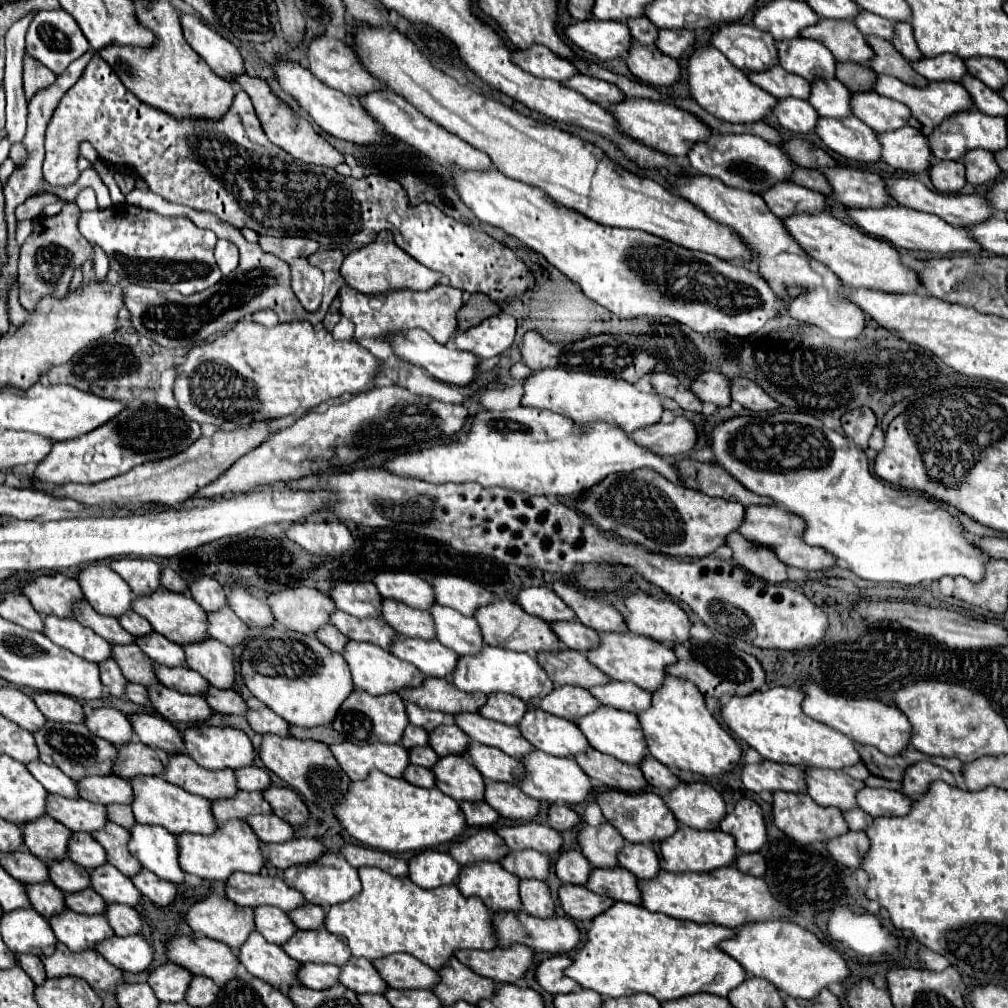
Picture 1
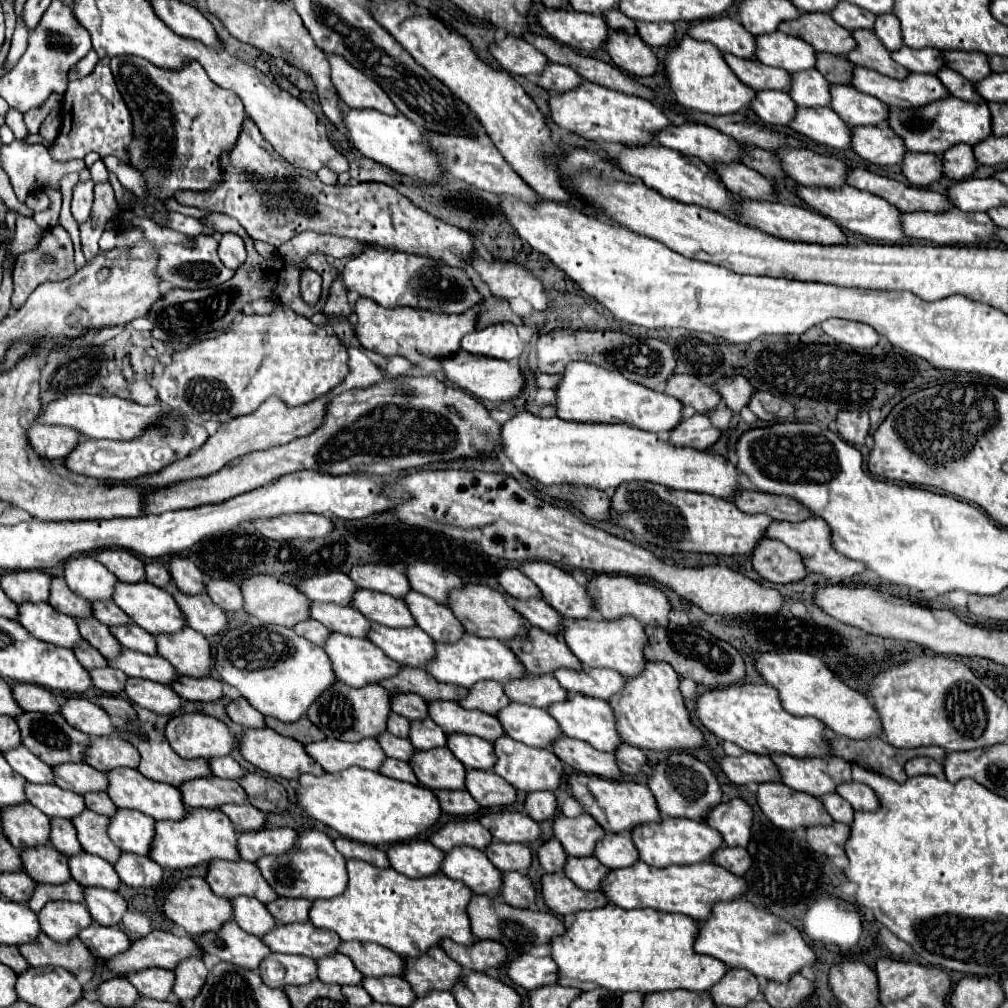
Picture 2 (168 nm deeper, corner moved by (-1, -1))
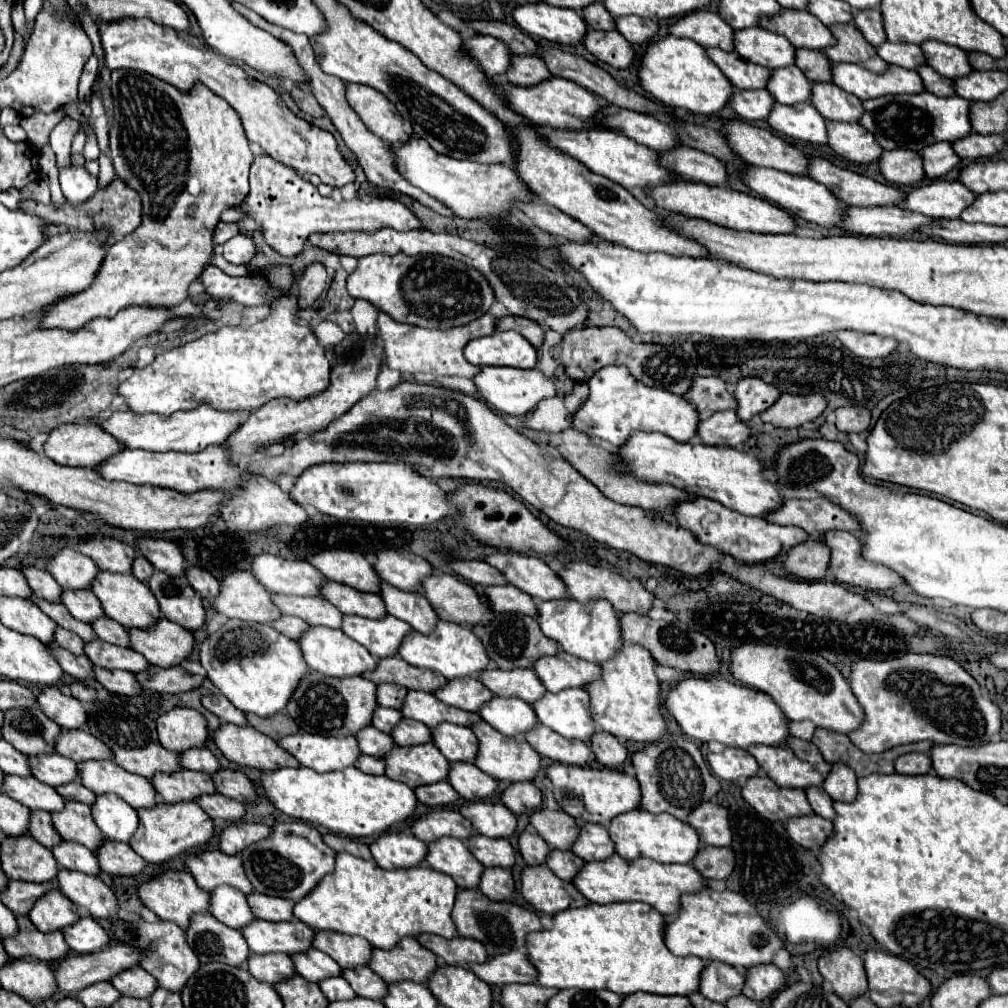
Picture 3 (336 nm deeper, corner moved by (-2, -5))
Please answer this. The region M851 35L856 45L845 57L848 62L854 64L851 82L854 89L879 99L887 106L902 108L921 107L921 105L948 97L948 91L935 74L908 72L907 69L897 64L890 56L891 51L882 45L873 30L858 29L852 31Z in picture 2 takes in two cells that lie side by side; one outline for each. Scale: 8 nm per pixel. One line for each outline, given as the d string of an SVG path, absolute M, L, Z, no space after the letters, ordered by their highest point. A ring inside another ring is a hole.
M858 29L852 31L851 35L856 41L856 45L845 55L848 62L853 63L854 66L874 69L877 73L895 79L901 80L908 76L907 69L892 59L891 51L882 45L873 30Z
M854 66L853 68L851 85L854 89L861 91L865 95L879 99L881 103L887 106L902 108L921 107L921 105L927 105L932 103L932 101L945 99L949 94L935 74L908 72L908 76L900 80L877 73L874 69L859 66Z

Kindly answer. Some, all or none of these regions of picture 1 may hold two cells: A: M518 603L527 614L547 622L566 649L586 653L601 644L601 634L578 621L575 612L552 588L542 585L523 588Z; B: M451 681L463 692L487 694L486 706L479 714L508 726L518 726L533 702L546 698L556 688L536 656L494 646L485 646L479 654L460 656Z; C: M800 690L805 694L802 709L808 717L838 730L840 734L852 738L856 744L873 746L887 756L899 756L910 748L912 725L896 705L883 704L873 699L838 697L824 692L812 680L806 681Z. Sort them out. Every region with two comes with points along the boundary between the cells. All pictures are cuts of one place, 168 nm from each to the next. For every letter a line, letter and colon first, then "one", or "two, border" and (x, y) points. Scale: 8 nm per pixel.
A: two, border (577, 621), (561, 620), (549, 624)
B: two, border (488, 695), (497, 692), (510, 693), (520, 697), (529, 706)
C: one

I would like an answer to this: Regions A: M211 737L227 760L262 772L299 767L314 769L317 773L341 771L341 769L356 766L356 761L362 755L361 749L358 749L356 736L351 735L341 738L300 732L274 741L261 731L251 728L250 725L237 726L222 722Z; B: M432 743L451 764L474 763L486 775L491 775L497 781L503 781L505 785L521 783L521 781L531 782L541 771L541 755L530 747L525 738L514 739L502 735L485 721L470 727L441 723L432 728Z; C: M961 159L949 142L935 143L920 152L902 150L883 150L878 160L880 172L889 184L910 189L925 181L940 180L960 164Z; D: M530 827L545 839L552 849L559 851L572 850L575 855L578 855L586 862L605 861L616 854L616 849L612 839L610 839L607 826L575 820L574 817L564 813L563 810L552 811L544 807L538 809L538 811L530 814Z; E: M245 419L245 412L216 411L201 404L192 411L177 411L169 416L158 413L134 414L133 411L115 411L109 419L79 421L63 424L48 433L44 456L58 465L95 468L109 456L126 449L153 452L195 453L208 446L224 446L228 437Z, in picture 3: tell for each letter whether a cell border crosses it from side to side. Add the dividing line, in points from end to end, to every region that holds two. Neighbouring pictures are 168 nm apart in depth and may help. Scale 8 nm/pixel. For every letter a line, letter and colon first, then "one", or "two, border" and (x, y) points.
A: two, border (278, 741), (277, 743), (302, 766)
B: two, border (470, 727), (477, 740), (477, 753), (473, 760), (474, 762)
C: two, border (920, 152), (923, 166), (927, 180)
D: two, border (578, 820), (577, 823), (580, 826), (580, 831), (572, 844), (572, 849)
E: two, border (87, 421), (98, 424), (124, 447)

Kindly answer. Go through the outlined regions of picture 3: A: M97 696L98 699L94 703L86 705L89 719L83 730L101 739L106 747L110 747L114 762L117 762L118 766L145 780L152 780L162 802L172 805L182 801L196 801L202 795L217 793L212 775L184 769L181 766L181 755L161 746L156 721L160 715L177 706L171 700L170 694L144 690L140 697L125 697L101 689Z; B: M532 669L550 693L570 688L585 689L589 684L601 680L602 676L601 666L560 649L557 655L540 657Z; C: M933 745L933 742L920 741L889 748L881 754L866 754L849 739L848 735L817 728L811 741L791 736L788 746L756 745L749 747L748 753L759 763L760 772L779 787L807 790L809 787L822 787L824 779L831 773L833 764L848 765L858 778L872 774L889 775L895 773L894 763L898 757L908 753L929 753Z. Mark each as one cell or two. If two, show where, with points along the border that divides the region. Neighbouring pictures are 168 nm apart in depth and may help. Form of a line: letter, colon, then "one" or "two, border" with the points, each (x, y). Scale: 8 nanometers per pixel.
A: two, border (183, 769), (170, 773), (157, 773), (152, 780)
B: one
C: two, border (810, 742), (821, 754), (831, 765)

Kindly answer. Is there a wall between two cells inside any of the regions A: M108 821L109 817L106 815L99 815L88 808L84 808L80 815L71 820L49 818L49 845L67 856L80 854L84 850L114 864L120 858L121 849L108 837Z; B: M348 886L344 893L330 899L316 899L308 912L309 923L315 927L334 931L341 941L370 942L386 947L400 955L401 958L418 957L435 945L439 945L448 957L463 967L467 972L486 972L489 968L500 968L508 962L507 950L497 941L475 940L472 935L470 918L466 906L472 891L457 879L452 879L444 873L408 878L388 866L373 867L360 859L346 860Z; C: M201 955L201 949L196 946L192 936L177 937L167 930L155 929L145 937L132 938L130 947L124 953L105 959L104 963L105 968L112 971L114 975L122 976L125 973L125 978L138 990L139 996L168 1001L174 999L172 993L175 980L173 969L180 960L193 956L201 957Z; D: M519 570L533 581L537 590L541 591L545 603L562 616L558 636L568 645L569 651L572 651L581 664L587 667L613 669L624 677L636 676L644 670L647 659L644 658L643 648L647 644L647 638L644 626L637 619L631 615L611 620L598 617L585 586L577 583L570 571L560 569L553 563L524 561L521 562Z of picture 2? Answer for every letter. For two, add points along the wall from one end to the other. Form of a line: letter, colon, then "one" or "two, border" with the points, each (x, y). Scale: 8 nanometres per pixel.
A: two, border (71, 820), (70, 822), (75, 828), (78, 844), (82, 850)
B: two, border (475, 941), (470, 944), (459, 944), (454, 940), (443, 937), (438, 942), (439, 944)
C: two, border (172, 970), (151, 966), (141, 970), (131, 970), (126, 974)
D: two, border (596, 616), (587, 618), (562, 617)

